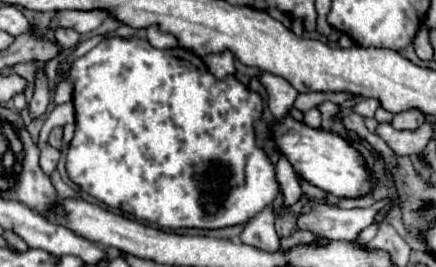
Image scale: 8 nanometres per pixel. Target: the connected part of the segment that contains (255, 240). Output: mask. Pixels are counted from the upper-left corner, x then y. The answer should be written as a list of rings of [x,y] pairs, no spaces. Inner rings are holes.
[[[270,207],[262,209],[254,219],[248,221],[246,229],[240,235],[242,243],[248,243],[252,247],[258,247],[262,251],[282,251],[280,249],[280,239],[274,231],[274,211]]]

